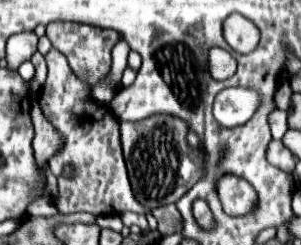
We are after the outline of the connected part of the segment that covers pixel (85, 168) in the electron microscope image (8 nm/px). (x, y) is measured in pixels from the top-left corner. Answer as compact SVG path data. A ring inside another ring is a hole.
M50 49L46 55L48 61L48 79L40 91L40 107L44 117L52 123L52 127L60 133L62 145L56 155L50 157L50 169L58 179L58 211L60 213L76 213L88 211L92 215L116 215L124 211L134 213L150 213L144 205L140 205L132 193L122 147L120 147L120 131L118 119L112 113L90 99L90 89L74 77L66 57L58 49ZM64 167L72 167L72 177L64 175Z

